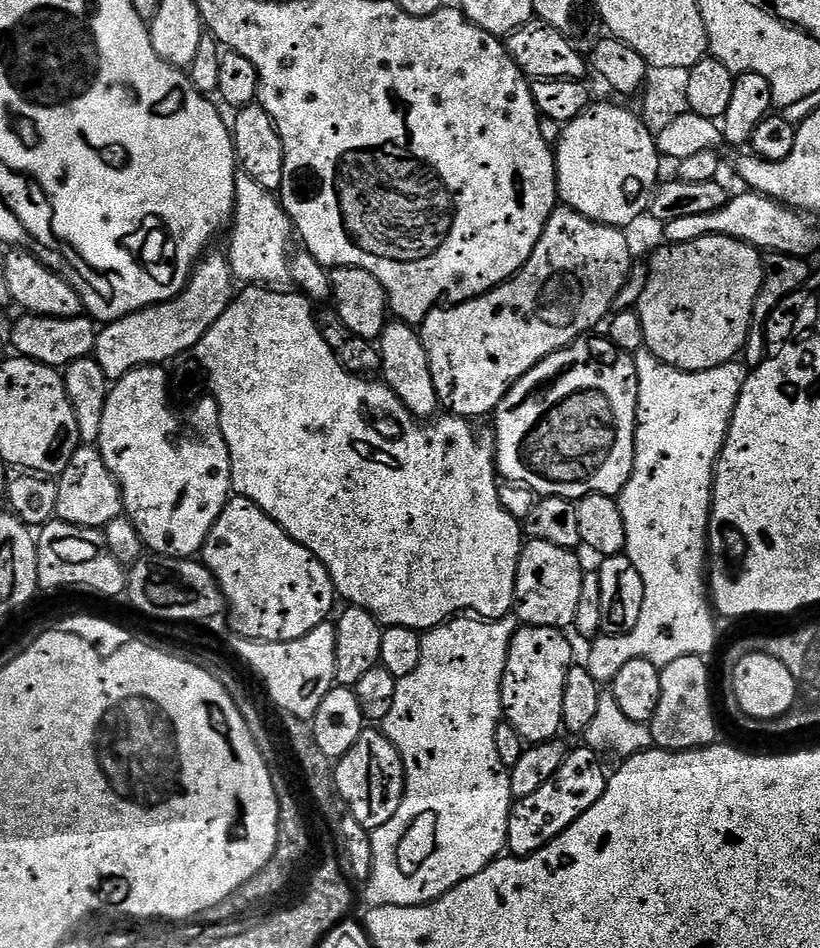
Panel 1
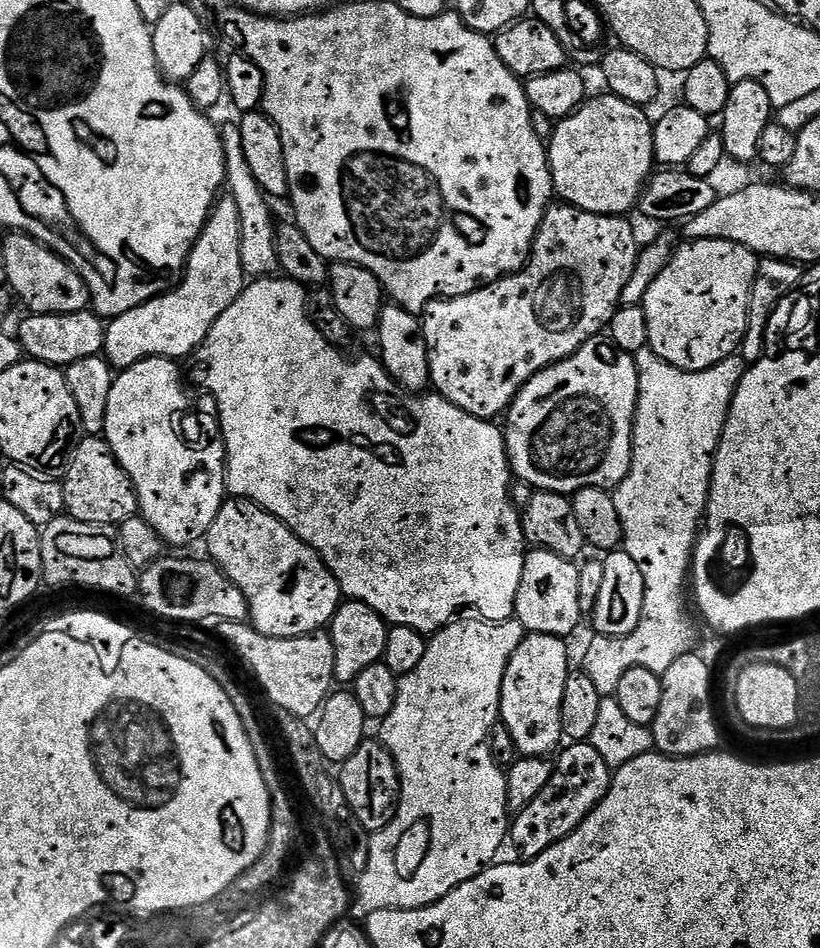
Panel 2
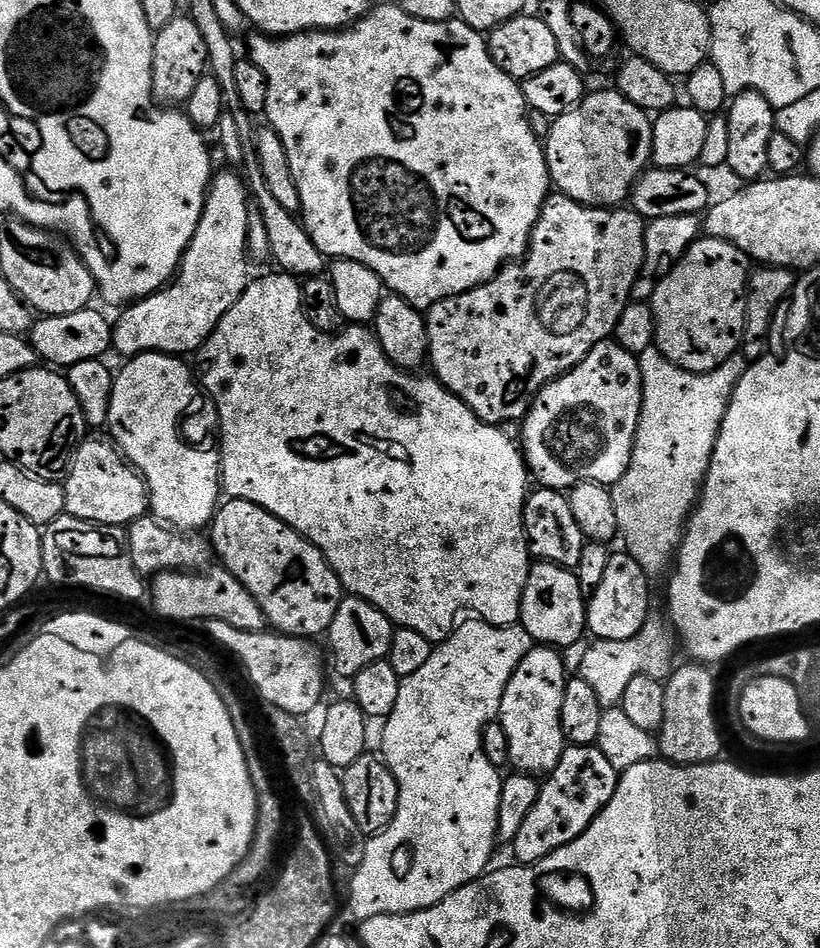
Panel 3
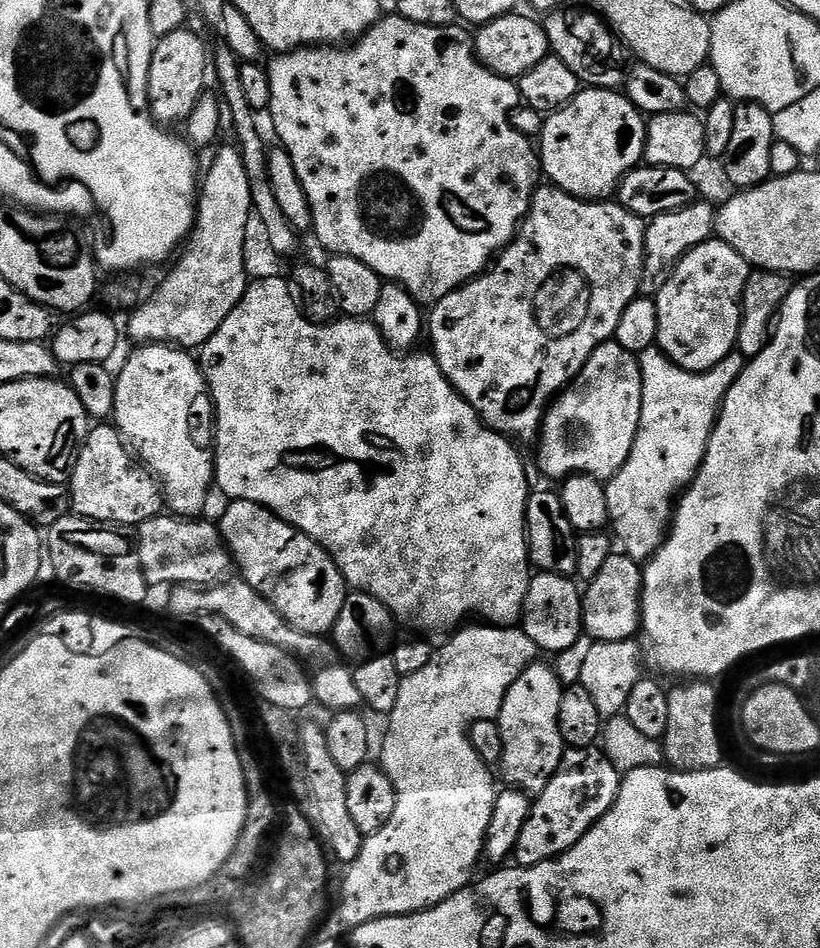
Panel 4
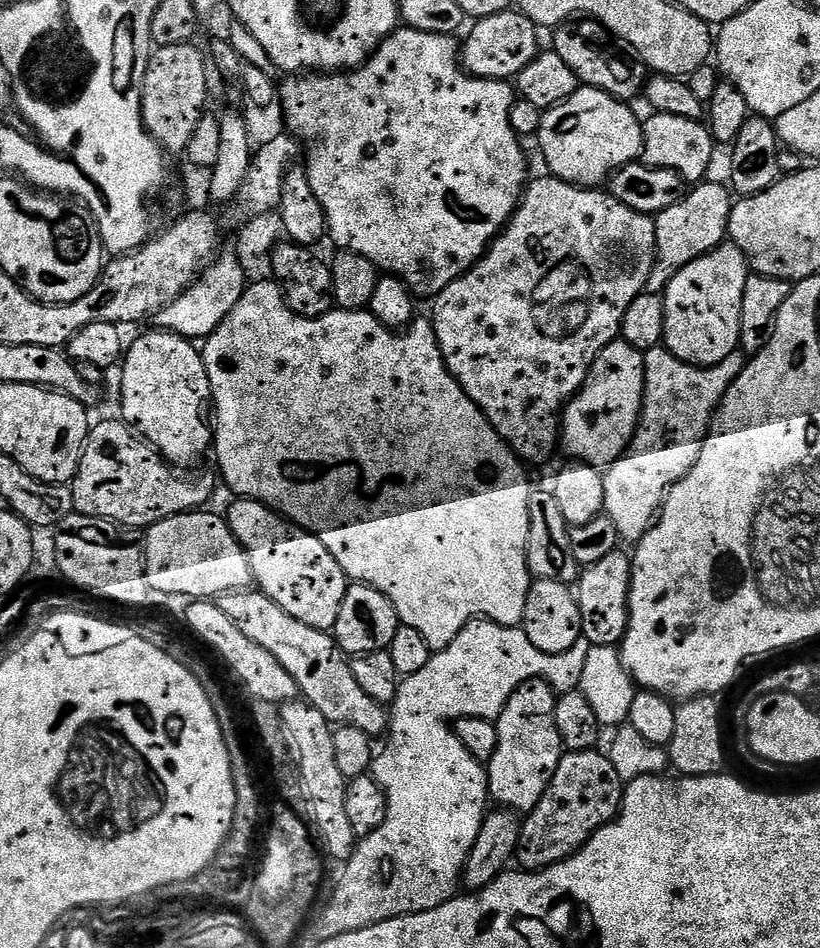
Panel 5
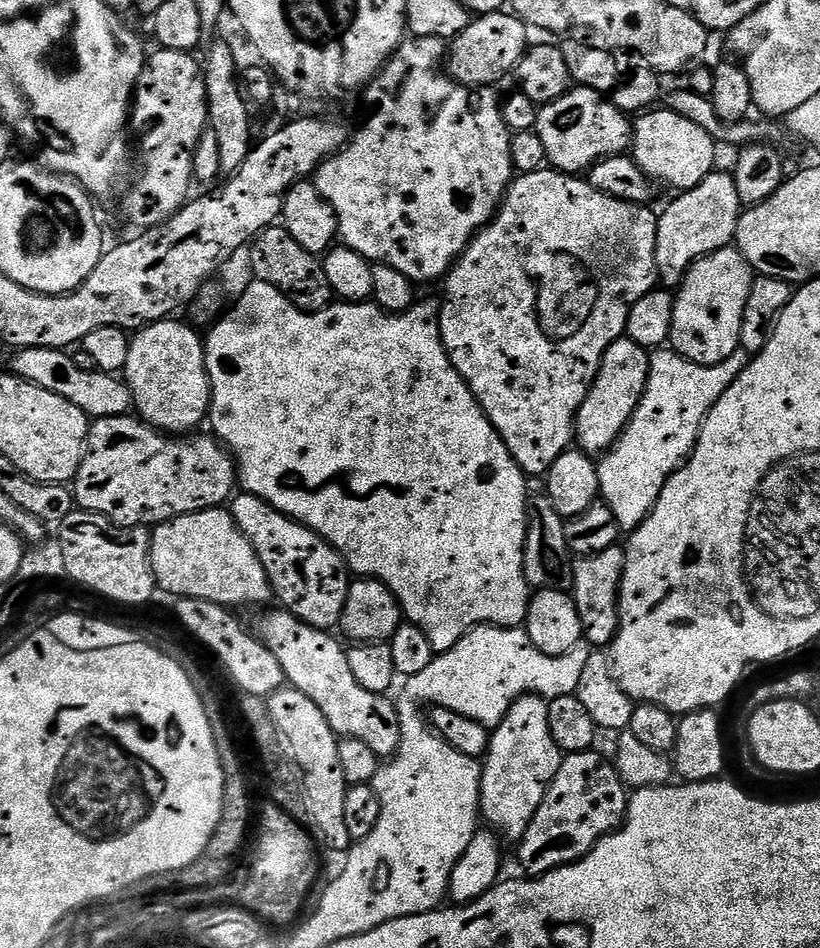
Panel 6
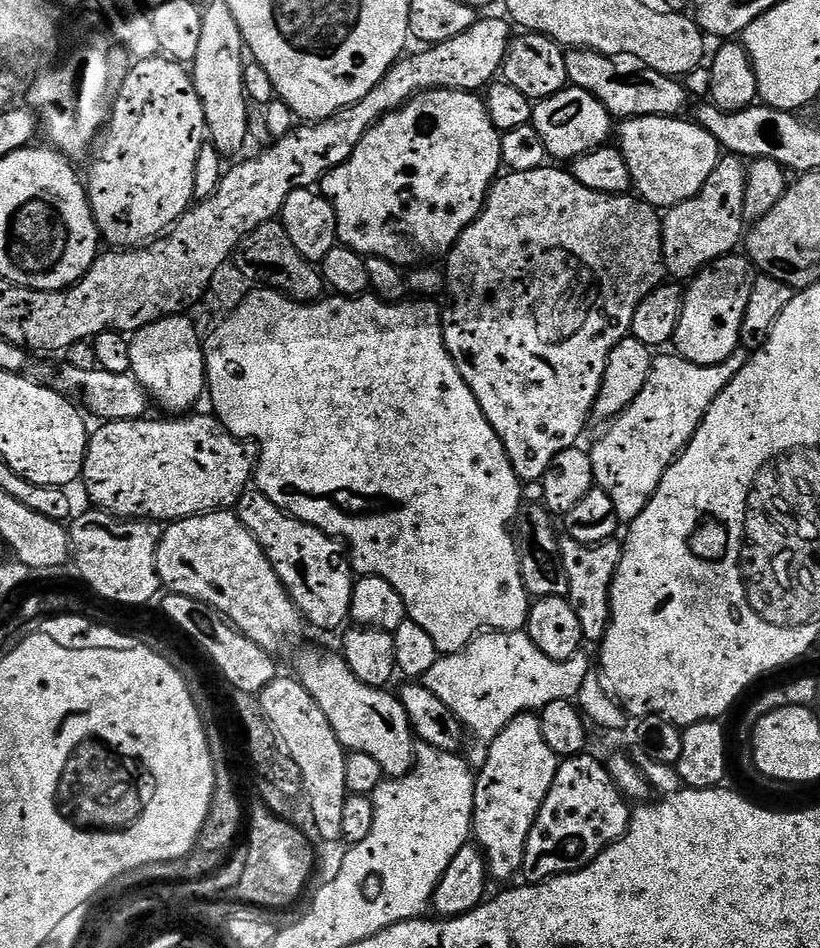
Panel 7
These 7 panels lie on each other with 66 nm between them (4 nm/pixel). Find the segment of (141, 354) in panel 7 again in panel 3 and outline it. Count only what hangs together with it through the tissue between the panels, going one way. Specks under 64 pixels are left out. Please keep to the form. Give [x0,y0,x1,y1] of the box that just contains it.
[106,352,222,533]

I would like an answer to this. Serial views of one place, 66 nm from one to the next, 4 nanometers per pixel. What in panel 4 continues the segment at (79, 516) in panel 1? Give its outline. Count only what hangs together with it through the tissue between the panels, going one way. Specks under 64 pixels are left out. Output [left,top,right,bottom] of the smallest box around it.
[70,422,166,526]

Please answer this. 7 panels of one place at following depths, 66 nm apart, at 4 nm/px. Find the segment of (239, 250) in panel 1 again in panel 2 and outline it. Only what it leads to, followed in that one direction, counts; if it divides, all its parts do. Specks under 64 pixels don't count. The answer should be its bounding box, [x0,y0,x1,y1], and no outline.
[220,123,279,278]

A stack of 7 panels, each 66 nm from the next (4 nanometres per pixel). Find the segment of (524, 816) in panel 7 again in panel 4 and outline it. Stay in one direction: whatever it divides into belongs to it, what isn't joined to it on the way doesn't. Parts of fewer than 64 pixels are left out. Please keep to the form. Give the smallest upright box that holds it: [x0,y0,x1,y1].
[498,662,566,797]

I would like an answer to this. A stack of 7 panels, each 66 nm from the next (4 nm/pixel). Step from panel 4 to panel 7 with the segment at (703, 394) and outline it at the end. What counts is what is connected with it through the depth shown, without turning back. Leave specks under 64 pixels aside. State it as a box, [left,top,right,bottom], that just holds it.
[590,350,749,522]

